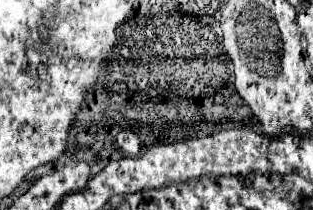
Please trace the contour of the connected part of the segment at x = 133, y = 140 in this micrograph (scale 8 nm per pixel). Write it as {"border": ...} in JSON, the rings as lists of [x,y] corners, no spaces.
{"border":[[[121,131],[121,133],[117,135],[117,141],[119,141],[119,149],[123,149],[127,155],[131,155],[131,157],[139,155],[139,151],[141,151],[141,141],[139,141],[139,137],[137,137],[135,133],[131,133],[131,131]]]}

